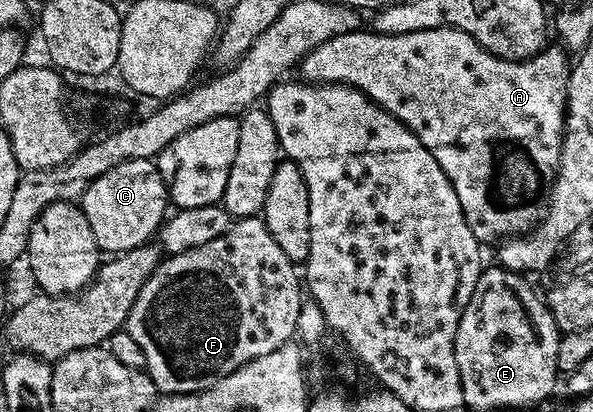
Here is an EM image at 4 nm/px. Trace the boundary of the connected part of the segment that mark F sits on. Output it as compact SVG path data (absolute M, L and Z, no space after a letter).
M264 217L239 218L223 236L199 244L199 248L162 257L155 272L139 288L124 329L143 348L145 370L162 395L197 394L251 360L288 347L289 337L297 334L301 294L303 298L302 275L267 232Z

